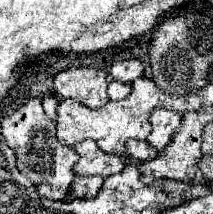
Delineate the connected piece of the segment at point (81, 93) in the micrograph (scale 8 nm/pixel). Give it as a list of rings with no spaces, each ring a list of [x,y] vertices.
[[[70,68],[56,76],[54,80],[56,94],[60,100],[72,98],[82,102],[88,108],[100,108],[110,98],[106,94],[106,72],[96,68]]]

